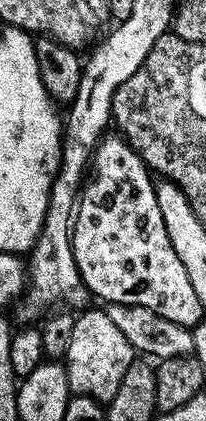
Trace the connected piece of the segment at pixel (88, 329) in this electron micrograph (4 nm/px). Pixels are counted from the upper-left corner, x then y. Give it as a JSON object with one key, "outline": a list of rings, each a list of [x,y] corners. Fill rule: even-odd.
{"outline":[[[104,308],[89,309],[82,309],[75,317],[75,329],[71,331],[71,344],[67,344],[63,365],[67,372],[70,395],[91,396],[107,404],[115,400],[115,392],[119,392],[119,384],[127,368],[131,368],[135,361],[135,351]]]}

